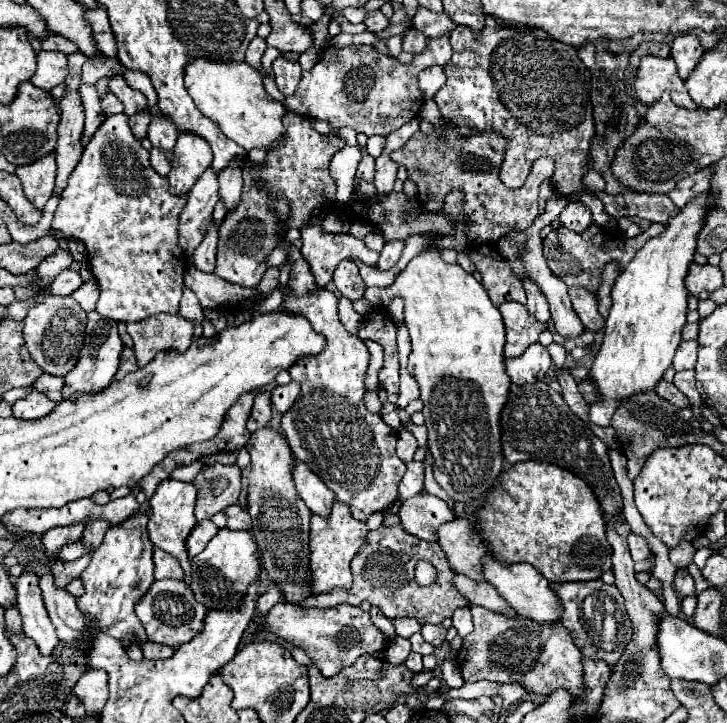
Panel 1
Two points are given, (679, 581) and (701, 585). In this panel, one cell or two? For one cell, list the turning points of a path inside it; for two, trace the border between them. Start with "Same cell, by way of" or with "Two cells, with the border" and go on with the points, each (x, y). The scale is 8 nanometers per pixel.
Two cells, with the border (688, 567), (689, 573), (692, 575), (692, 578), (695, 582), (695, 596)

